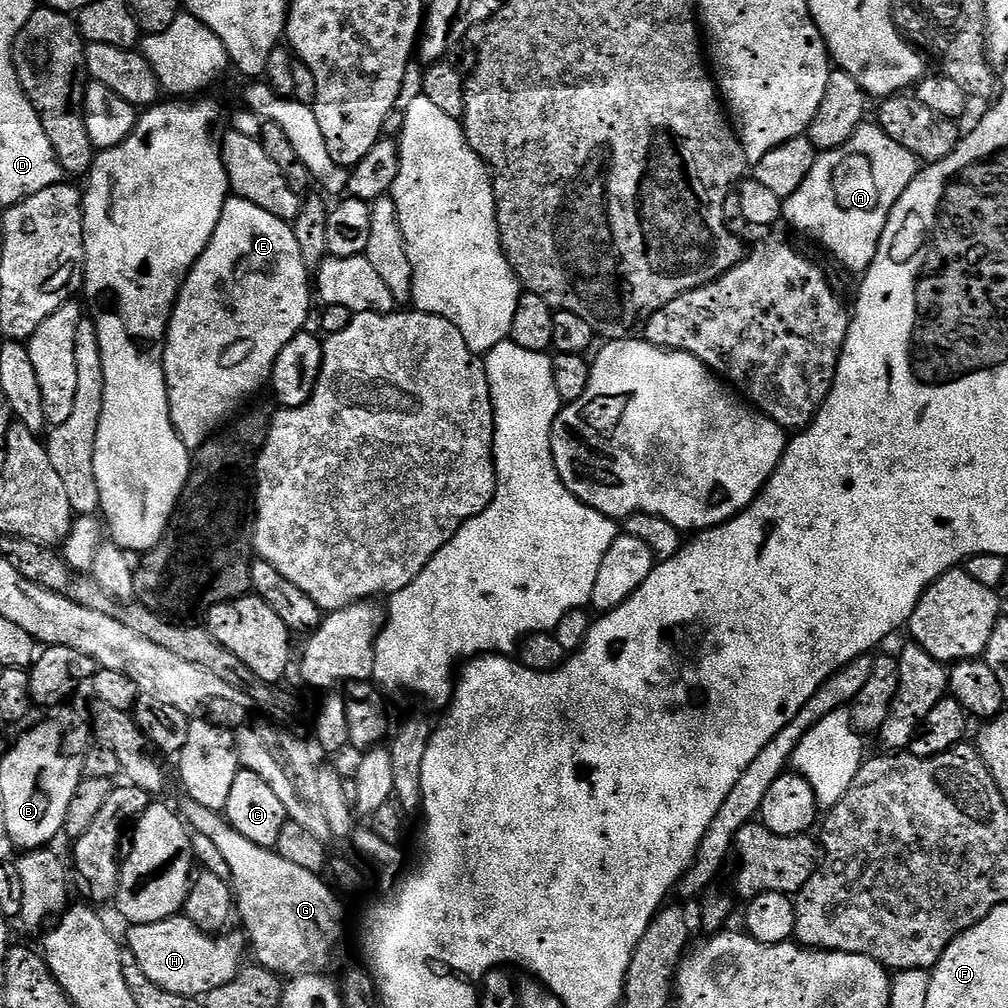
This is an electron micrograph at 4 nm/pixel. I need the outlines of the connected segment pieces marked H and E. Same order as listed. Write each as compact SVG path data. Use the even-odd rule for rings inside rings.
M177 914L153 924L134 924L127 929L127 951L138 958L138 966L142 966L142 974L154 982L154 986L162 986L162 990L170 990L170 994L182 994L193 998L203 998L218 986L230 982L240 971L240 944L229 934L212 935L194 926L183 914Z
M228 199L206 250L180 287L168 320L164 373L170 418L178 438L188 449L202 447L241 411L243 400L250 399L263 384L265 387L271 381L278 354L282 354L290 338L305 331L312 296L314 300L310 273L306 262L302 262L302 250L298 250L292 224L274 218L274 214L266 214L266 210L254 206L254 202Z

